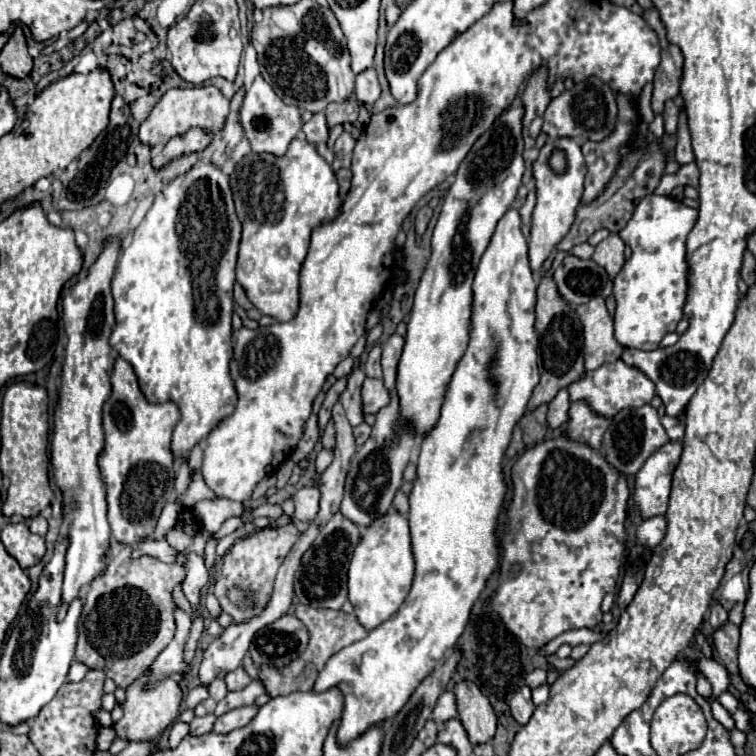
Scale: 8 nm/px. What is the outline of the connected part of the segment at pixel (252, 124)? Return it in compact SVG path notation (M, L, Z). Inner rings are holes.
M257 76L251 88L245 92L245 98L241 102L239 110L239 120L245 130L245 136L251 144L253 152L269 152L273 156L283 156L295 138L295 134L301 128L301 118L299 118L299 108L297 106L287 106L275 90L261 78Z

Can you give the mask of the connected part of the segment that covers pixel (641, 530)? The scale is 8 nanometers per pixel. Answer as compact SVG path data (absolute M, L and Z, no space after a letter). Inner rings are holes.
M665 516L643 520L643 524L637 528L637 540L647 548L655 548L665 538L665 530L667 530Z

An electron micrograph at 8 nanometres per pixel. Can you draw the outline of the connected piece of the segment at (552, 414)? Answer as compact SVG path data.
M559 390L559 394L549 402L549 412L547 412L547 422L551 428L559 428L569 420L569 394L567 390Z

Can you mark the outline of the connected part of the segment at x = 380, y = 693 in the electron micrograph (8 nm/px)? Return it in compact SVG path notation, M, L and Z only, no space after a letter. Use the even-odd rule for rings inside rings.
M511 208L499 220L499 226L495 228L491 244L485 250L485 254L481 258L481 264L477 268L477 274L475 274L475 282L473 282L473 316L471 316L473 330L471 330L469 346L467 346L463 358L459 360L459 366L455 368L455 374L451 376L451 382L449 382L449 388L447 388L447 394L445 394L445 400L443 400L443 406L441 406L441 416L439 416L435 428L429 430L425 434L425 438L421 440L421 452L419 452L419 462L417 462L417 478L415 478L413 490L409 494L411 510L409 510L409 516L407 516L409 518L409 526L411 526L413 554L415 554L415 578L413 578L413 586L409 590L409 596L405 598L405 602L401 604L401 608L389 620L385 620L381 626L373 628L365 640L359 640L359 642L343 648L341 652L333 654L329 658L329 662L325 664L325 668L319 672L319 676L315 680L315 686L313 686L315 692L323 692L327 688L337 686L345 694L345 710L343 710L343 716L341 716L339 732L337 732L337 740L341 744L347 744L349 740L361 736L371 724L377 724L377 722L383 722L383 720L395 716L405 706L405 702L413 694L415 686L419 686L419 682L443 660L443 656L447 654L447 650L453 648L455 642L457 642L457 638L463 634L463 626L467 624L467 618L471 614L471 608L473 608L475 600L479 598L479 594L485 588L487 578L491 576L491 572L499 564L499 546L497 546L495 532L497 532L497 524L499 524L499 514L501 514L501 508L503 508L503 500L505 500L505 494L507 494L507 482L505 482L505 474L503 474L501 462L503 462L505 450L507 450L507 446L511 442L513 428L519 422L519 418L525 414L527 400L529 400L535 384L539 382L539 368L537 368L537 354L535 354L535 348L539 344L539 336L537 336L537 330L535 330L535 302L537 302L537 284L533 280L533 274L531 274L531 268L529 268L529 260L527 260L527 240L525 240L523 232L521 232L521 216L519 216L517 210Z

